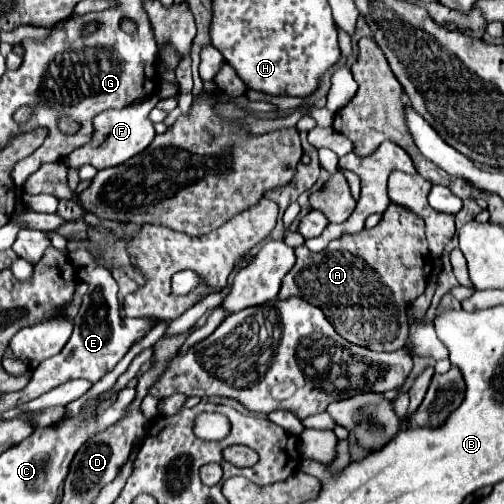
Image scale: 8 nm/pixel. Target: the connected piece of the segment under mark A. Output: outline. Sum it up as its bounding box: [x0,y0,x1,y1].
[280,204,434,352]

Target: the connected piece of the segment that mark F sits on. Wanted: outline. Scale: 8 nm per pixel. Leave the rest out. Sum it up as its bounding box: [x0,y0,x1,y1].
[66,95,160,170]

